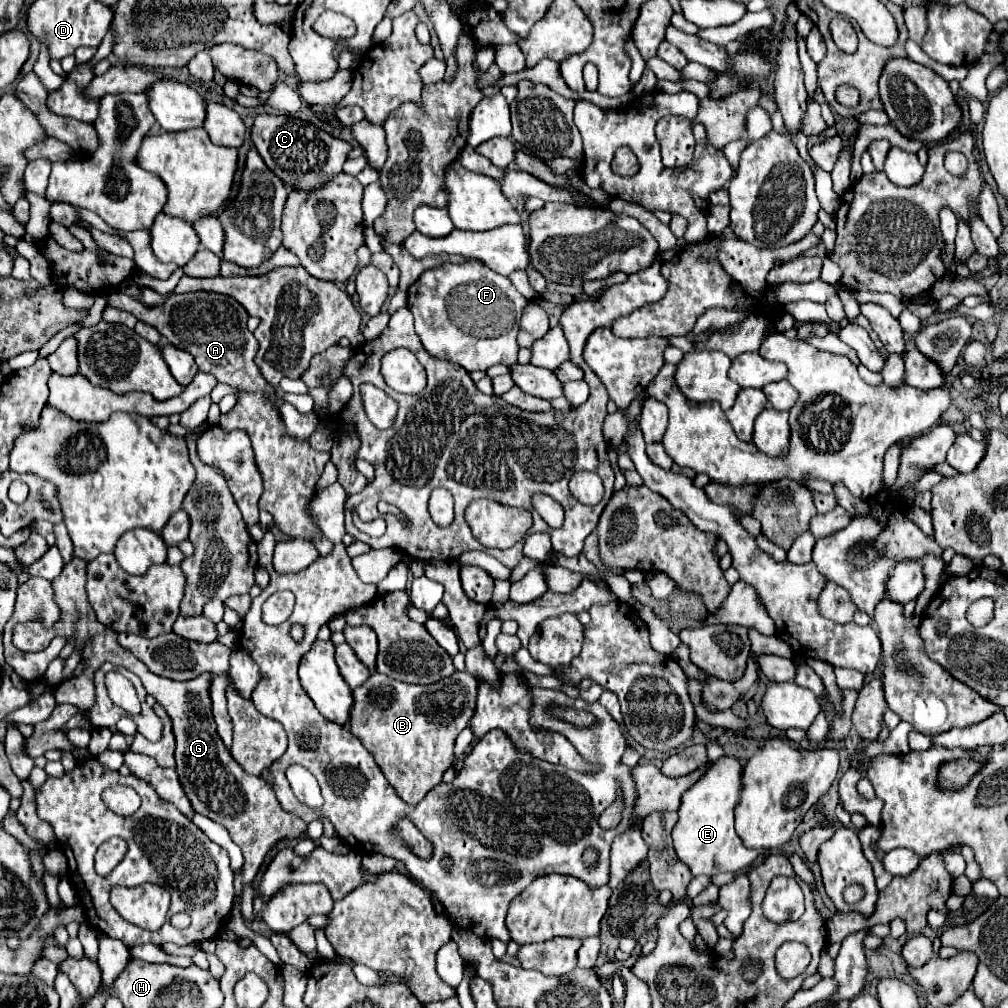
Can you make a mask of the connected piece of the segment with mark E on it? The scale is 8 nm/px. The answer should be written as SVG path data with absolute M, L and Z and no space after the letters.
M735 756L719 758L707 774L683 794L681 806L677 810L679 820L671 832L675 852L683 864L689 866L693 876L709 876L721 872L739 872L749 868L765 850L747 850L733 828L733 808L739 800L741 788L741 762Z

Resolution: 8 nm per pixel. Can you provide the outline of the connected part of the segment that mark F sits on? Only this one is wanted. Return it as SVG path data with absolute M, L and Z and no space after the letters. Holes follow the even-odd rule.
M467 258L463 264L447 262L439 268L425 270L407 294L407 308L415 316L415 332L431 356L455 360L467 372L517 362L519 346L515 336L527 298L515 290L507 276L495 274L481 260ZM487 340L491 342L491 356L487 352Z

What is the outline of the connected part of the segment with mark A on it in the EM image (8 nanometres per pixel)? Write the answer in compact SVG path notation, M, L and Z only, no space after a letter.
M111 292L107 302L109 306L127 310L135 314L137 320L157 328L167 342L189 352L195 358L199 370L211 372L219 382L227 382L241 390L237 406L229 414L221 416L219 426L225 430L241 428L251 436L255 462L265 484L263 496L259 500L259 510L269 512L275 518L275 524L291 538L321 536L321 532L313 526L313 522L307 516L307 504L309 504L307 500L313 498L315 482L321 476L325 464L331 460L331 454L313 452L307 440L297 442L289 438L283 420L279 416L279 408L273 406L273 400L265 400L265 396L273 396L275 392L263 380L263 376L259 374L253 362L259 344L255 336L247 330L247 318L249 318L247 310L243 310L243 306L237 300L221 294L195 294L195 298L199 300L193 302L191 294L173 294L163 306L147 308L123 292Z

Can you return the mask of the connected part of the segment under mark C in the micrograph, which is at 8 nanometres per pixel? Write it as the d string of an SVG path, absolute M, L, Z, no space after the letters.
M259 114L251 128L251 140L265 160L265 164L289 186L301 190L319 188L325 180L329 180L335 172L341 170L351 144L331 136L329 132L311 126L309 122L295 116L275 116L275 114Z

